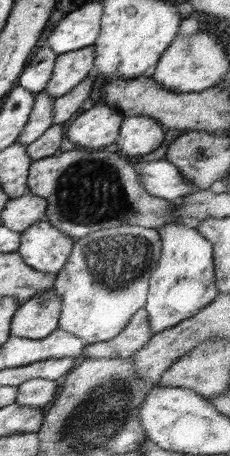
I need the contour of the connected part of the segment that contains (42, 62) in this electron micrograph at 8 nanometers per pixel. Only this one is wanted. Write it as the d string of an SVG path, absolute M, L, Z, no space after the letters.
M49 46L40 47L32 61L23 69L19 77L19 84L32 93L46 90L58 54Z

